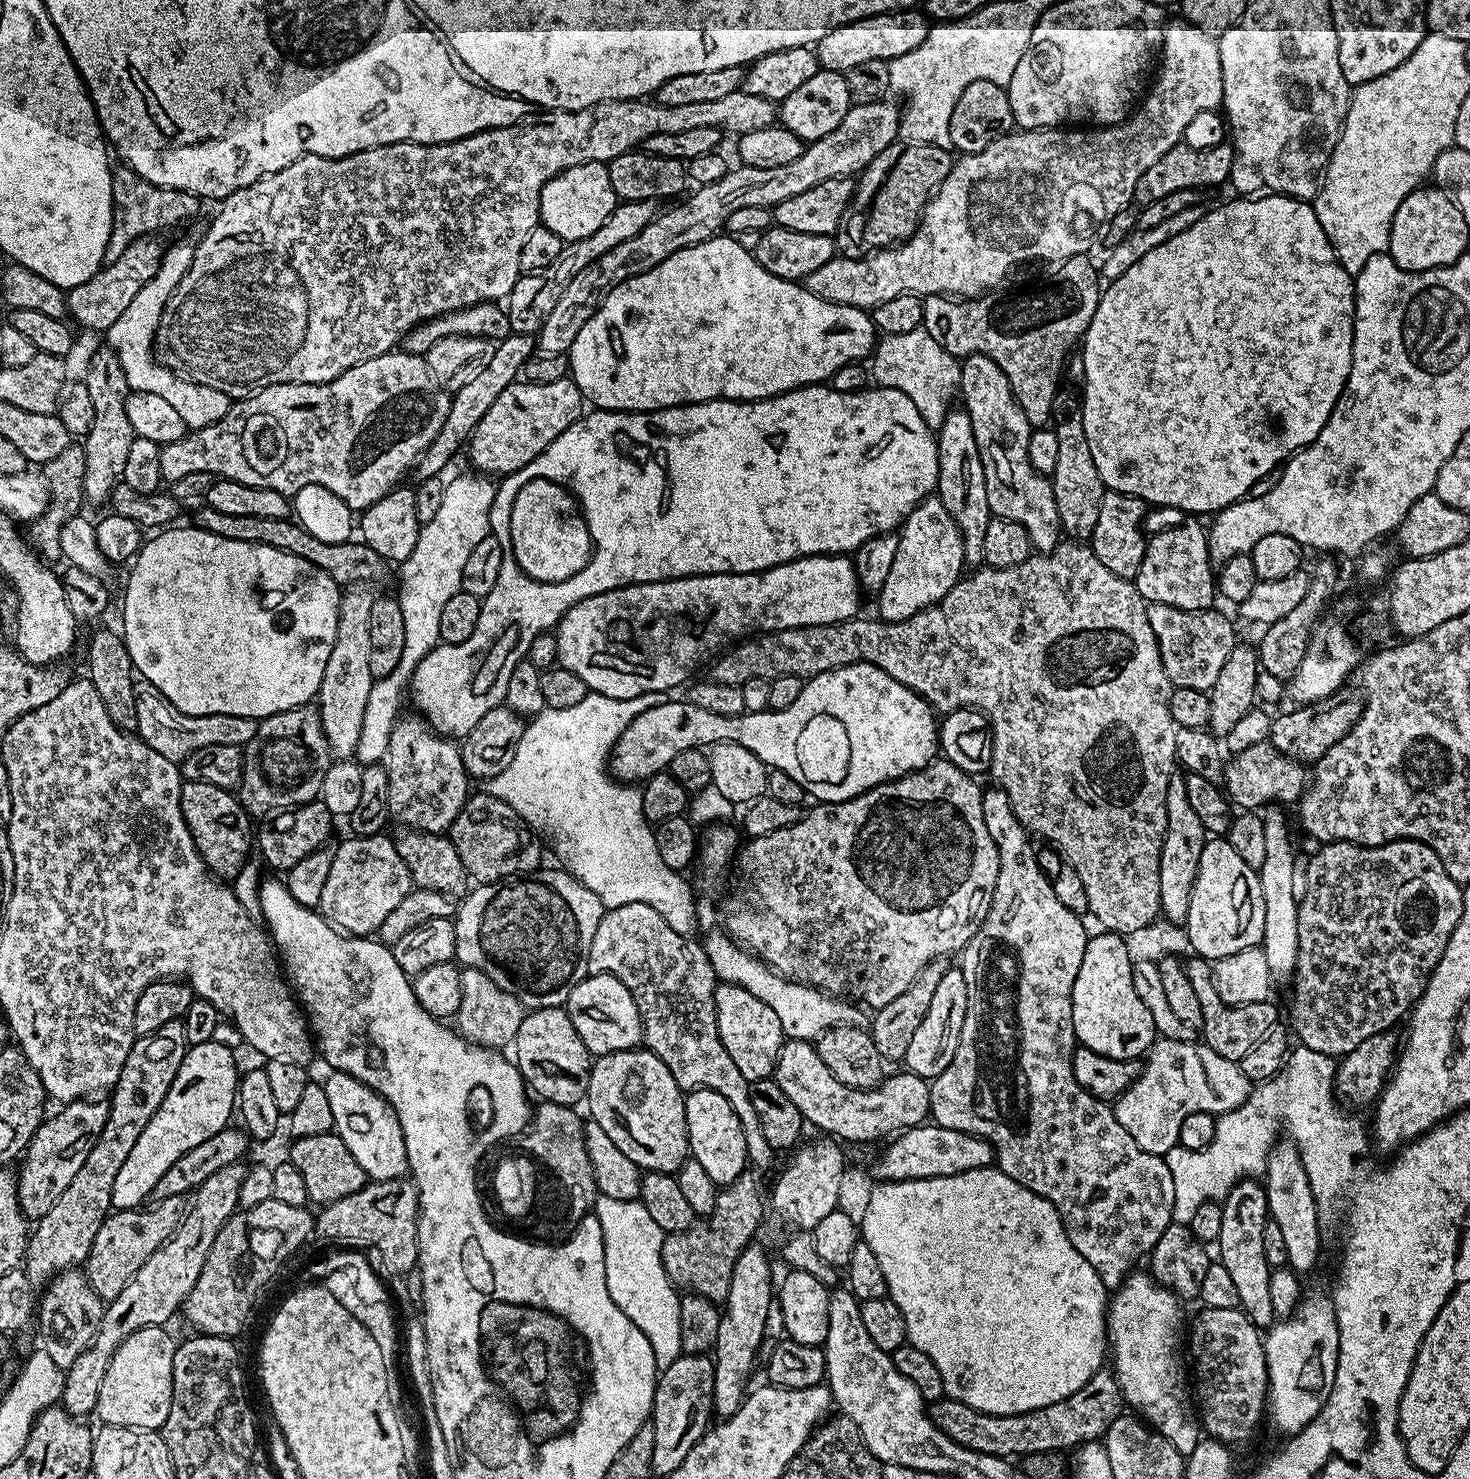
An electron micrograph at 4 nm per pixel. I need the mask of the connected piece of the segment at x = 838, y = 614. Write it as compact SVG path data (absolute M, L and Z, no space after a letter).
M844 554L804 556L800 560L767 568L765 572L727 572L713 576L684 576L680 580L649 584L628 584L625 588L582 598L582 602L570 606L554 629L558 664L578 674L578 678L588 684L589 692L606 698L625 700L651 692L668 694L671 688L678 687L680 683L683 685L689 679L687 676L703 660L711 661L737 638L851 620L859 613L856 611L860 608L860 596L862 585L856 577L855 563Z

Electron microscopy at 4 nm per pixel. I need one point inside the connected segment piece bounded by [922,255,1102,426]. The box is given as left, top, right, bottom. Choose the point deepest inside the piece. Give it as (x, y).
(1029, 336)

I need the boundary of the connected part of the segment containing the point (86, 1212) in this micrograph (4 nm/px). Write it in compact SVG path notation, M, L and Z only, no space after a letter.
M183 1019L171 1020L166 1022L166 1026L158 1026L158 1030L149 1036L136 1036L133 1039L126 1066L122 1066L122 1074L111 1093L113 1096L108 1104L106 1126L102 1126L102 1134L94 1150L90 1150L82 1170L74 1174L74 1182L66 1186L62 1198L50 1206L50 1214L35 1221L31 1229L22 1267L26 1278L30 1278L37 1290L47 1286L65 1268L80 1268L87 1261L98 1229L108 1213L113 1211L114 1178L118 1178L118 1170L122 1170L138 1138L142 1138L146 1122L150 1122L150 1118L154 1118L162 1106L189 1047Z

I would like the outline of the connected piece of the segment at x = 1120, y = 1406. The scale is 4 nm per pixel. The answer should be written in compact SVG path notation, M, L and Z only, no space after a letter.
M1102 1366L1070 1398L1062 1398L1062 1402L1054 1402L1045 1408L1030 1410L1013 1416L995 1416L982 1410L974 1410L974 1406L966 1406L961 1400L937 1400L931 1405L930 1415L934 1426L942 1430L958 1446L966 1446L966 1450L974 1450L991 1456L1005 1458L1023 1458L1039 1452L1063 1453L1064 1448L1075 1450L1081 1444L1103 1441L1110 1430L1111 1423L1125 1411L1124 1395L1116 1381L1116 1374L1111 1367Z

